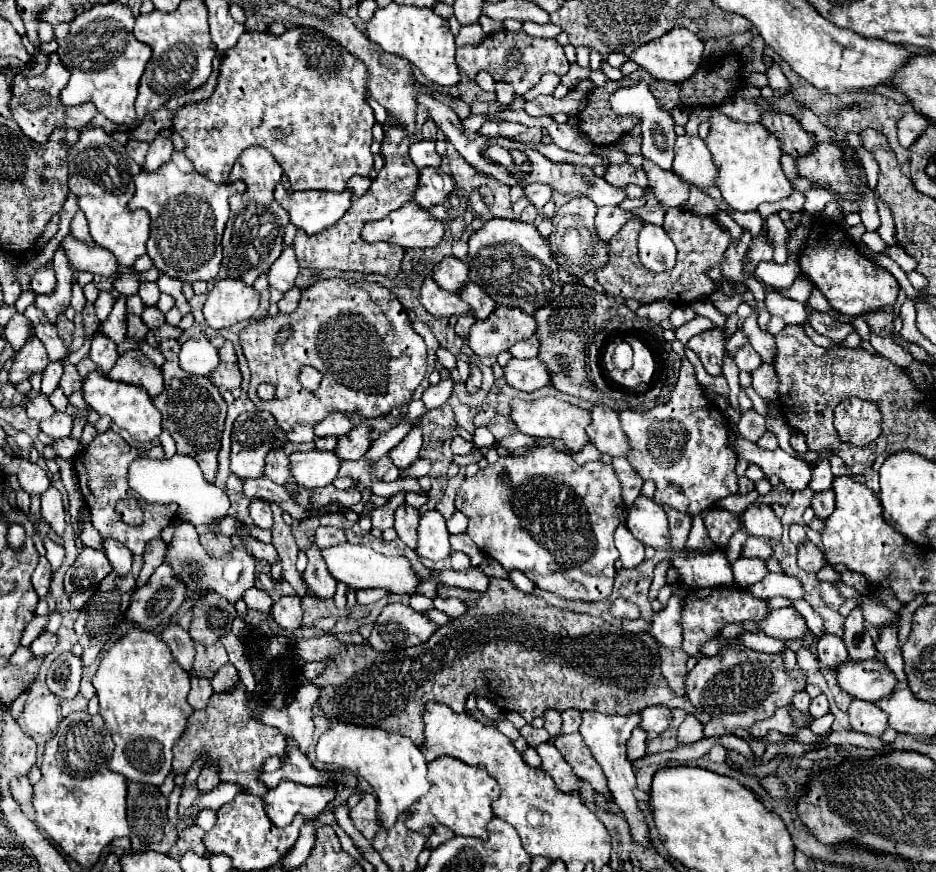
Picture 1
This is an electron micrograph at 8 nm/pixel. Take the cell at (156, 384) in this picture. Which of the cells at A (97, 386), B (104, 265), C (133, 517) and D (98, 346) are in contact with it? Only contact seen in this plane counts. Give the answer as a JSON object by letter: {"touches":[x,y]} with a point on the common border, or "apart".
{"A":{"touches":[133,385]},"B":"apart","C":"apart","D":{"touches":[113,366]}}

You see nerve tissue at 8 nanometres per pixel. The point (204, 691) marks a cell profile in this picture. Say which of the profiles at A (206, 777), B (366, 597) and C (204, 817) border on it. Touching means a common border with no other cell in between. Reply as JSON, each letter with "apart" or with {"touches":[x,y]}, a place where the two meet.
{"A":"apart","B":"apart","C":"apart"}

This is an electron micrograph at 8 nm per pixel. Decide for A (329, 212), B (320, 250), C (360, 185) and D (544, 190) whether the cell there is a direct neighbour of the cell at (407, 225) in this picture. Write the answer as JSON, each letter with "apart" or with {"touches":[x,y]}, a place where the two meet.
{"A":"apart","B":{"touches":[381,218]},"C":"apart","D":"apart"}

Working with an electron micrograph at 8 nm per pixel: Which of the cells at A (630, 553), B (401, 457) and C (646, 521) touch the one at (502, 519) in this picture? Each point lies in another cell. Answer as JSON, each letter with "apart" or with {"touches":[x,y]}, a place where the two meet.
{"A":{"touches":[614,539]},"B":"apart","C":{"touches":[626,514]}}

